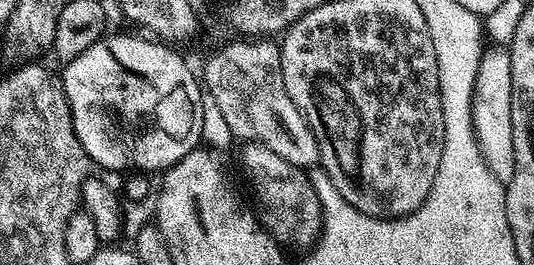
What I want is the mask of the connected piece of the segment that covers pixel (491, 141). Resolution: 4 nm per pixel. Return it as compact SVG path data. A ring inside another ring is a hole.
M484 51L478 66L475 81L474 130L478 138L483 159L499 182L506 183L513 178L516 170L516 152L513 149L512 132L512 62L508 51Z

